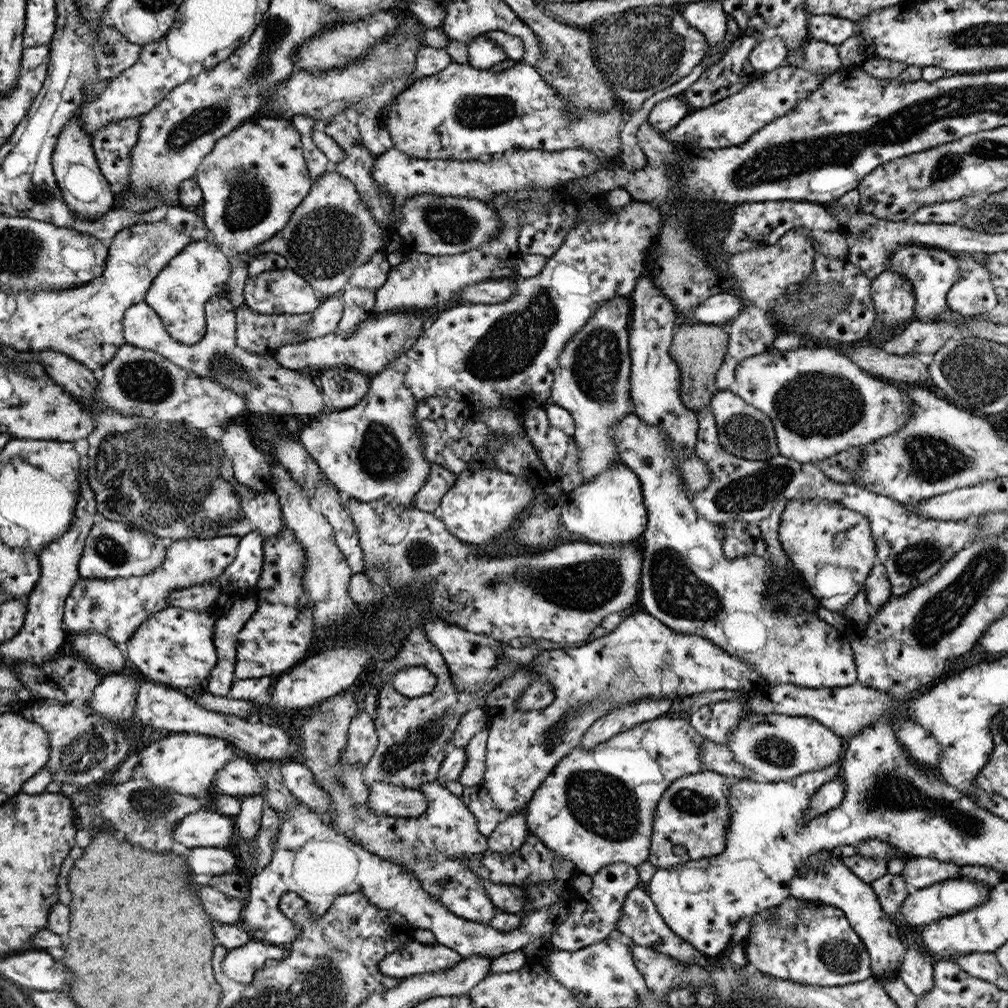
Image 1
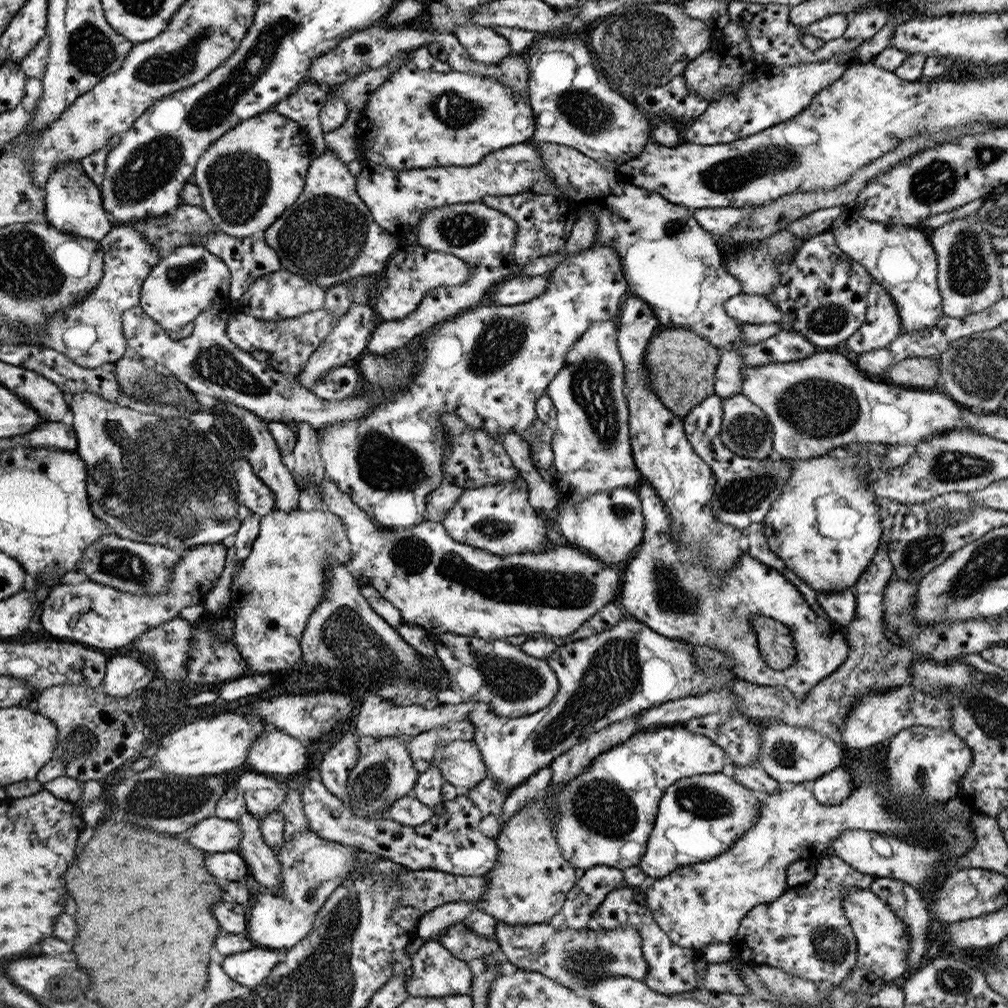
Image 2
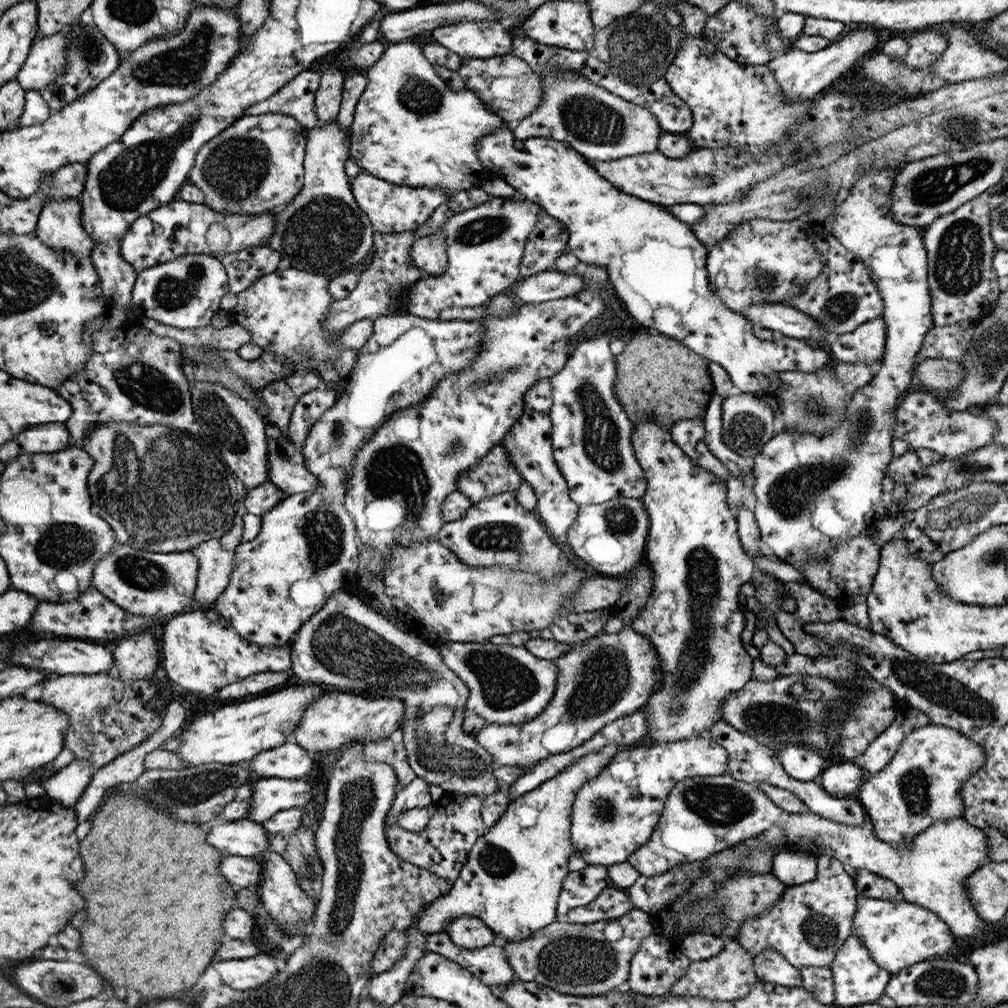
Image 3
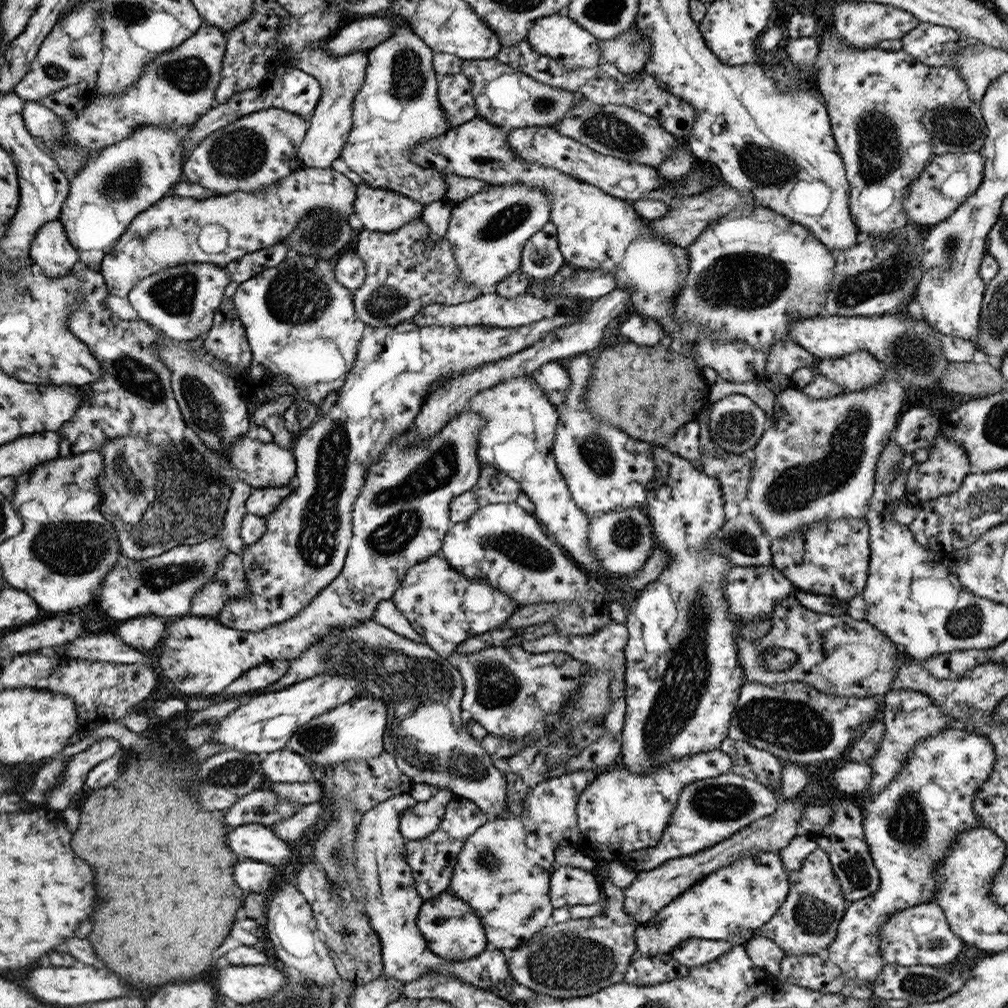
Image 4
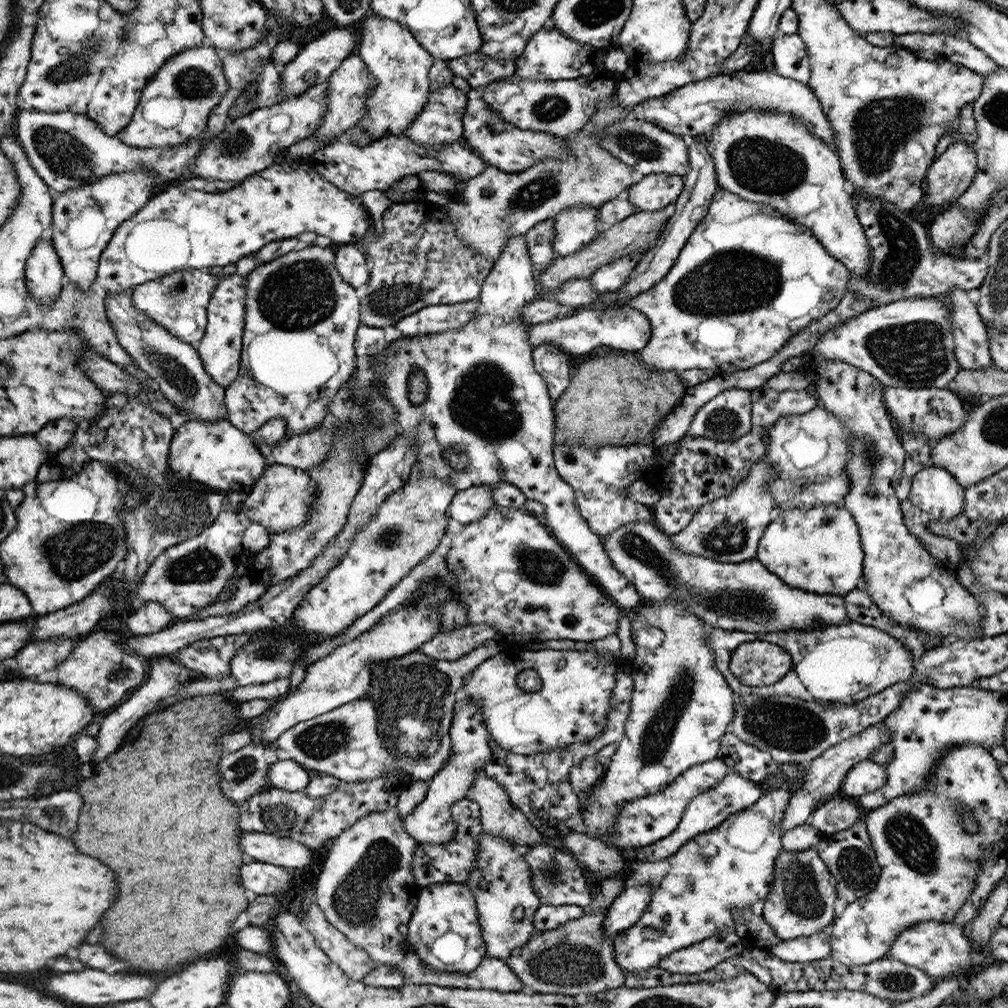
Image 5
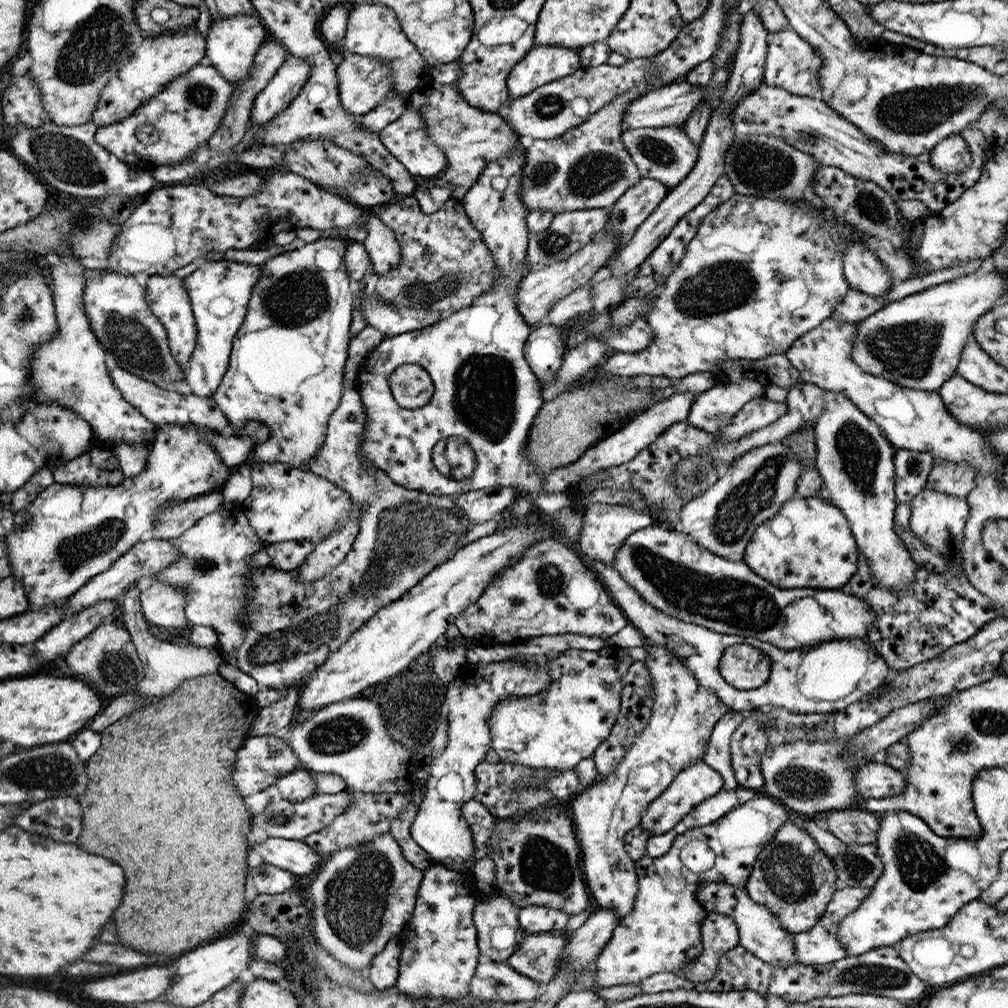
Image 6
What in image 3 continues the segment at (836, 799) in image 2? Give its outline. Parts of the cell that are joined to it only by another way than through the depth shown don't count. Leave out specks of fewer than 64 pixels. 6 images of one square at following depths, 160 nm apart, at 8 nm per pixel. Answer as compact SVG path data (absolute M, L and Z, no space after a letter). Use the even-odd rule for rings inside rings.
M836 762L824 769L818 777L821 788L836 798L846 799L858 792L862 785L861 764L853 762Z

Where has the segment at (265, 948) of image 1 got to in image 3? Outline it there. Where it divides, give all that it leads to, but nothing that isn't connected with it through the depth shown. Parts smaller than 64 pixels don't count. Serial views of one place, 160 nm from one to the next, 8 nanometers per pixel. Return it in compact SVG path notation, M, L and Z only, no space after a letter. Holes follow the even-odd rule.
M266 954L240 960L222 960L216 966L223 984L242 991L270 982L279 972L274 960Z

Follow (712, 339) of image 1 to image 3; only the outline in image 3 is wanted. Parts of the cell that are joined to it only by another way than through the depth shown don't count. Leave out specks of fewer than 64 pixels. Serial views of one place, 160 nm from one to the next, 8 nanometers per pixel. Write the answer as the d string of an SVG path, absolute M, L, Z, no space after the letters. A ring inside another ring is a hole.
M641 331L617 352L615 396L620 398L620 404L636 426L643 420L653 420L656 424L671 429L675 422L702 416L707 404L717 395L708 363L707 358L667 334ZM678 386L682 386L680 392L688 396L690 404L670 401L674 400L674 394L678 396Z

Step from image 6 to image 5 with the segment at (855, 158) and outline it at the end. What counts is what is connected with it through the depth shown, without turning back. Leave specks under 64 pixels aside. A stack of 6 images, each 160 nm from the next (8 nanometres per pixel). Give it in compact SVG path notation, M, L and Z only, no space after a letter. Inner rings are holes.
M770 72L721 73L701 81L691 82L661 97L650 98L633 108L633 117L651 122L664 130L689 139L691 136L709 136L723 116L737 110L761 110L762 112L783 112L799 118L814 136L835 149L835 130L826 118L823 106L813 90L806 84L794 82Z

